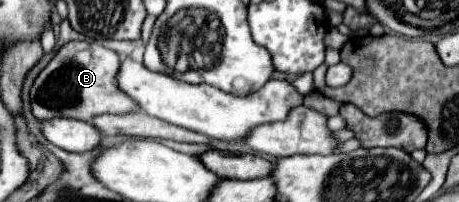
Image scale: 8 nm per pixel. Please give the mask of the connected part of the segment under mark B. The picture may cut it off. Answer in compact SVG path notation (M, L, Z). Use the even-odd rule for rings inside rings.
M85 39L65 43L31 85L31 113L41 121L51 117L91 121L95 115L103 113L133 111L137 103L127 99L127 95L115 87L115 71L119 71L119 63L121 57L97 41Z

